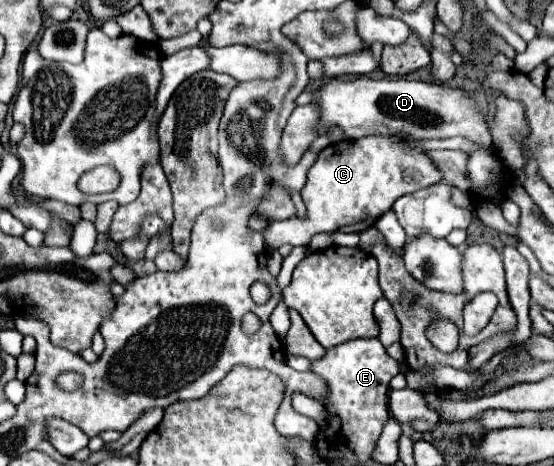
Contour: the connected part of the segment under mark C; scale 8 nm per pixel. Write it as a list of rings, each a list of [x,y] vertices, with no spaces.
[[[363,137],[357,141],[341,141],[339,145],[329,145],[311,165],[307,173],[307,185],[301,191],[307,207],[307,219],[275,221],[267,231],[263,231],[265,243],[267,247],[277,249],[283,243],[307,245],[317,233],[359,233],[361,229],[341,227],[363,223],[367,229],[387,209],[391,209],[399,197],[435,185],[439,181],[439,171],[435,165],[431,165],[431,161],[427,161],[427,155],[417,147],[409,147],[399,137]]]

